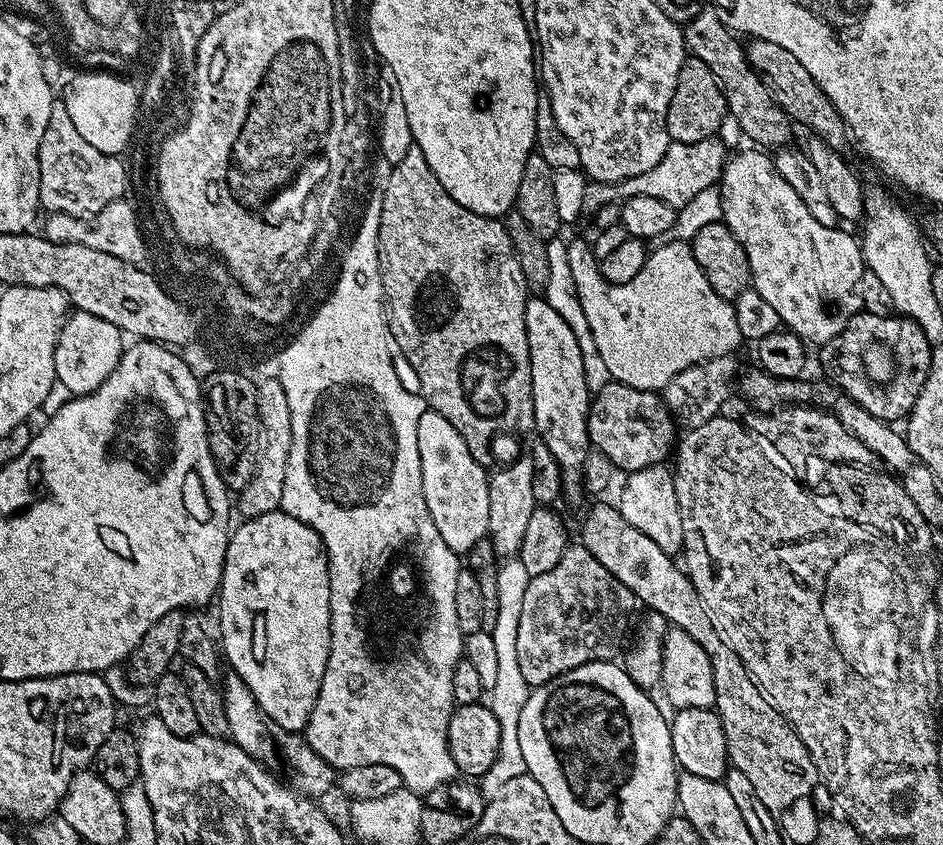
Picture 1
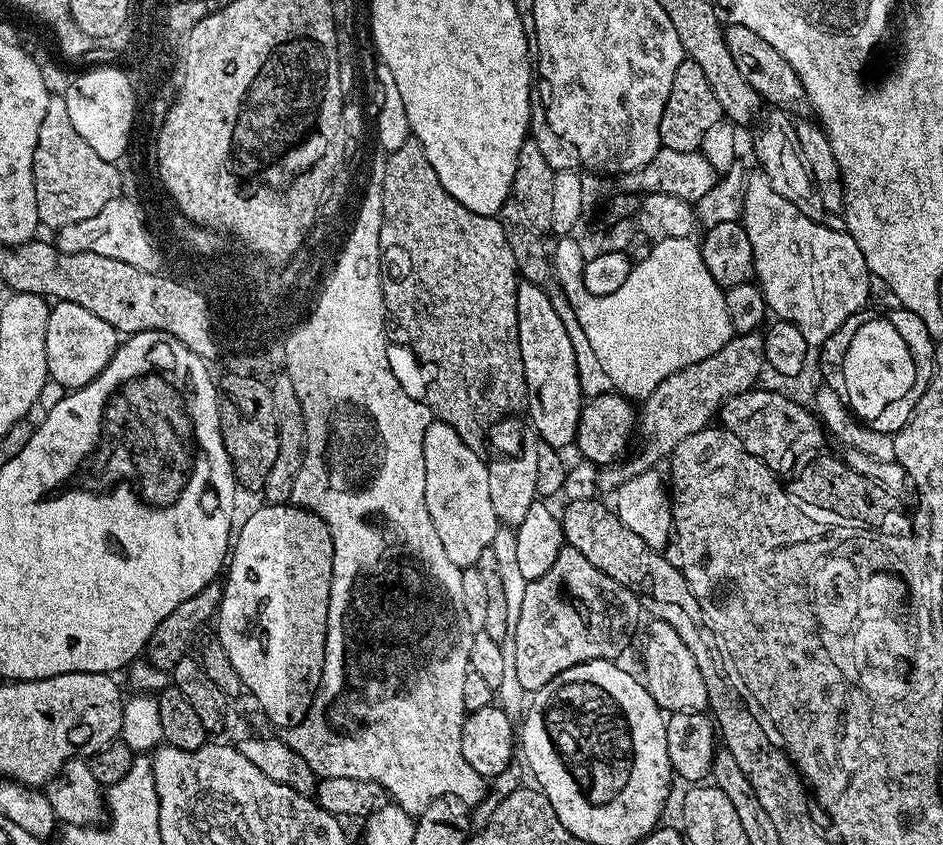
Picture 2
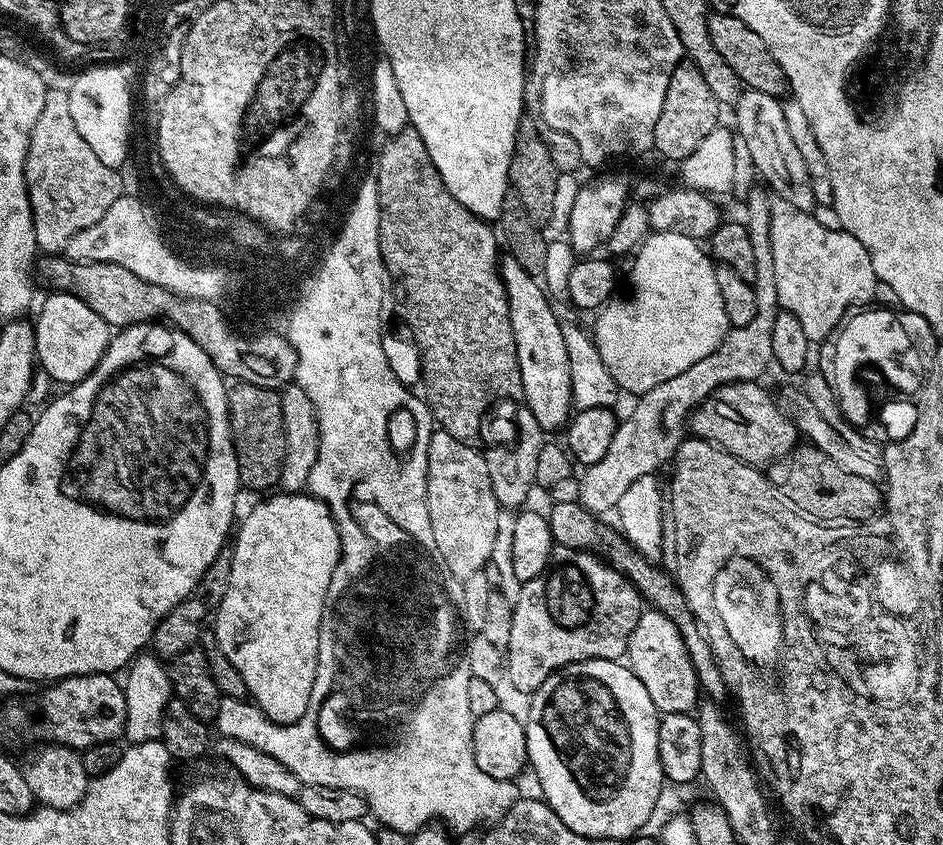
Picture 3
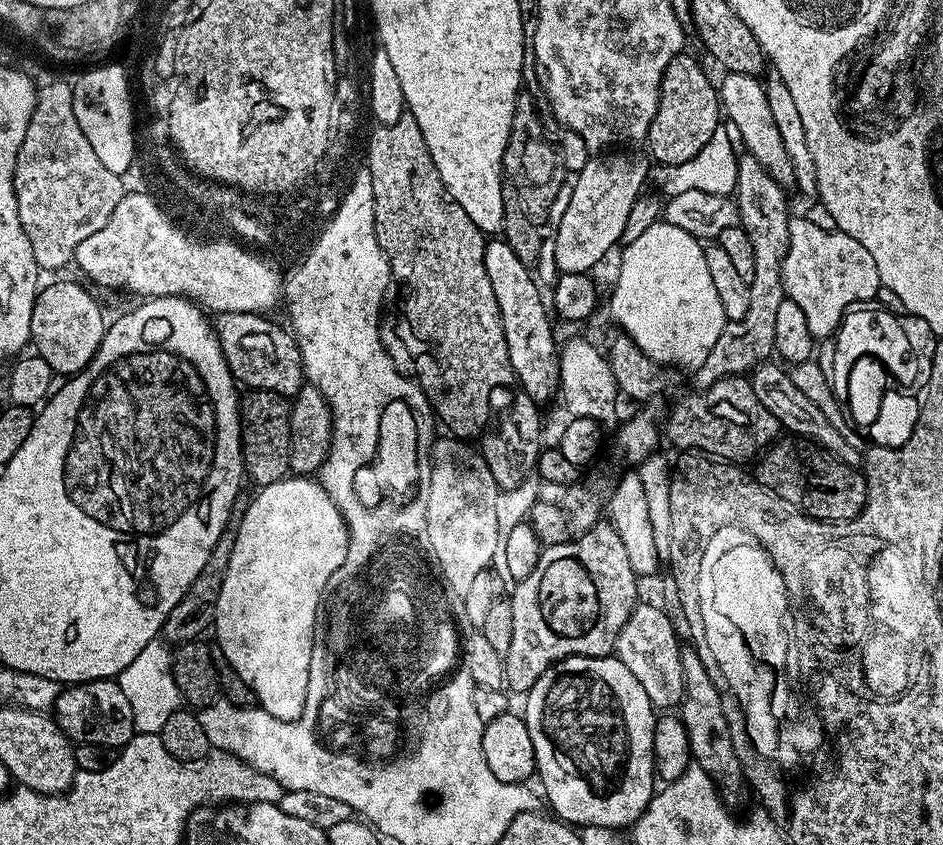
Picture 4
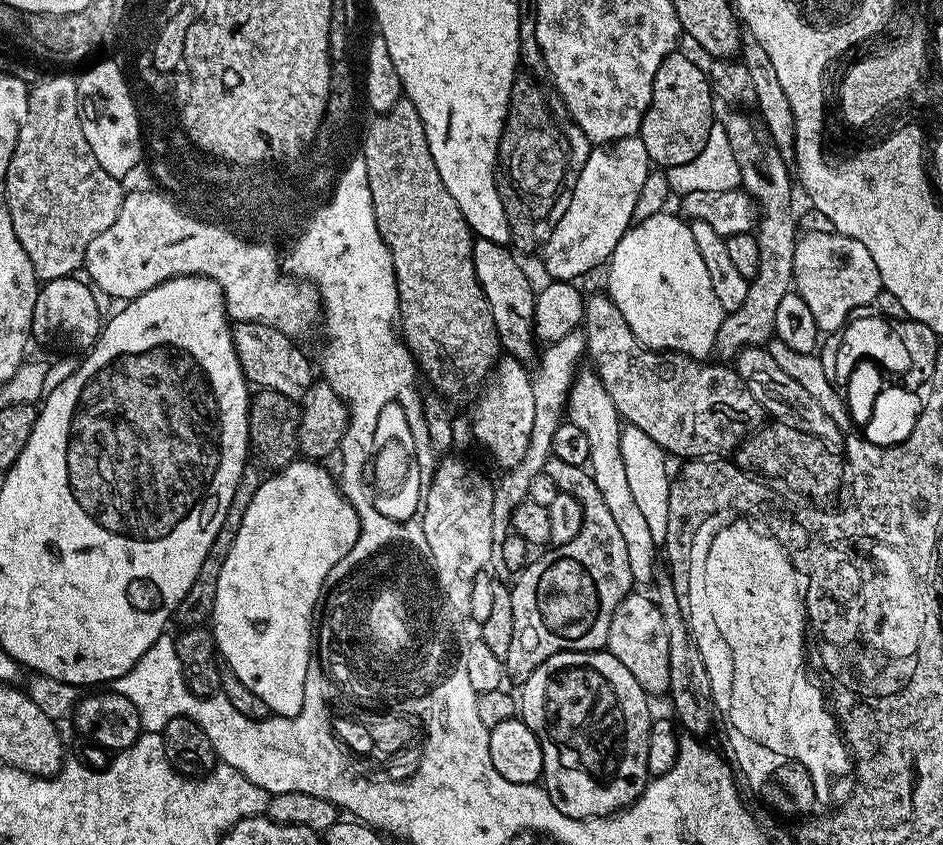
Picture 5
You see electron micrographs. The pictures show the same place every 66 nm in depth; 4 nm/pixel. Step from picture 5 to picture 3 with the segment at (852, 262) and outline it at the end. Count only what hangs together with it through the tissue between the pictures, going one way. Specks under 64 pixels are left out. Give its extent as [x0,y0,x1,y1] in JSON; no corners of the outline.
[770,200,878,342]

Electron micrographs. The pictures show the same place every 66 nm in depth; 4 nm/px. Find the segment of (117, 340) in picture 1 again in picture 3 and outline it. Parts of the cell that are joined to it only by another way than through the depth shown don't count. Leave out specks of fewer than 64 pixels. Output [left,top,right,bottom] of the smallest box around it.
[34,292,110,386]

